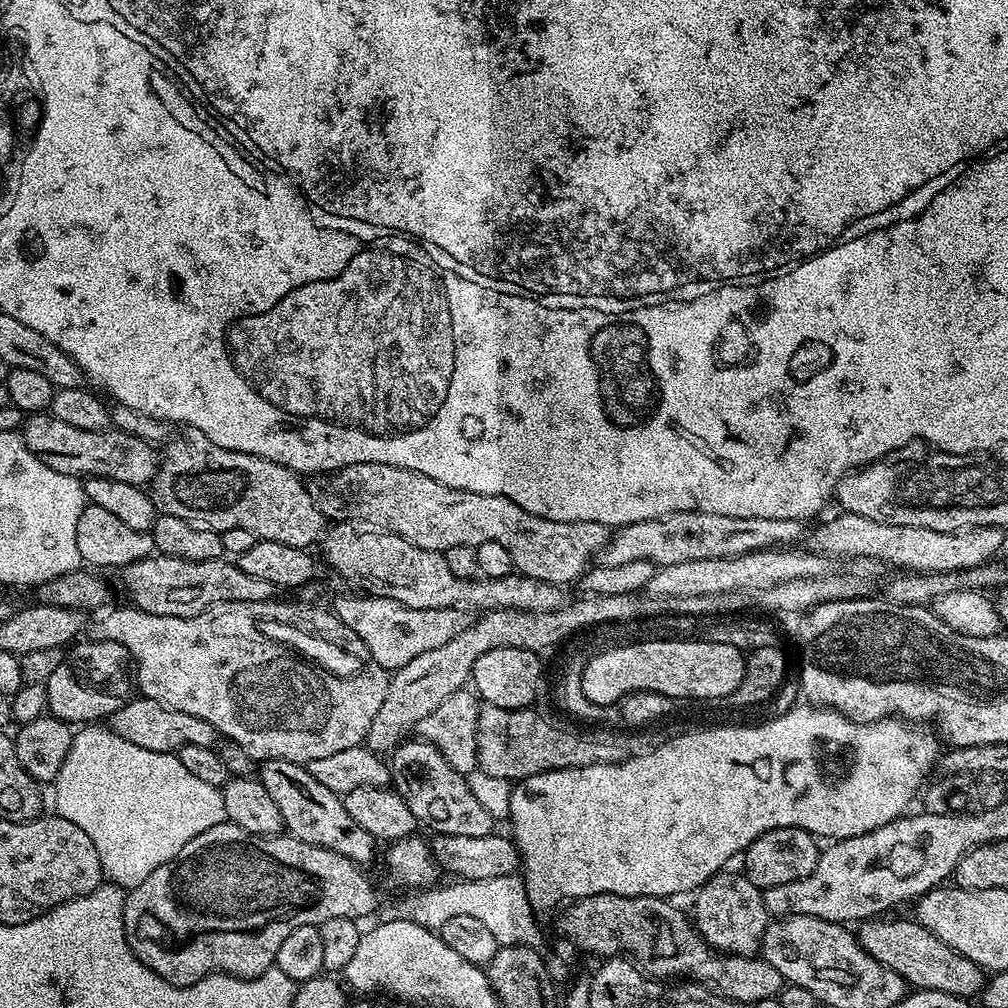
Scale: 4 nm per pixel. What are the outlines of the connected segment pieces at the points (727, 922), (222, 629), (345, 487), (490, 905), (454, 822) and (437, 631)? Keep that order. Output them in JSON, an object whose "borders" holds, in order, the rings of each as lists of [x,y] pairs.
{"borders":[[[[721,870],[711,876],[695,893],[696,905],[690,908],[690,912],[696,929],[711,948],[727,952],[729,956],[754,956],[760,952],[760,943],[770,923],[768,908],[764,905],[763,891],[754,886],[743,871],[732,871]]],[[[221,602],[221,604],[210,606],[202,614],[191,616],[190,618],[159,616],[158,614],[143,612],[141,608],[135,606],[127,607],[109,607],[103,613],[105,616],[93,626],[91,635],[97,640],[113,640],[122,646],[126,646],[126,650],[132,656],[134,680],[138,685],[139,695],[159,704],[165,704],[167,708],[182,710],[182,714],[194,714],[194,718],[202,718],[206,722],[210,722],[224,740],[238,742],[238,746],[242,746],[247,750],[253,760],[257,762],[285,760],[286,762],[307,766],[314,758],[326,758],[329,754],[338,754],[338,750],[350,750],[363,745],[367,741],[370,722],[374,722],[374,714],[378,714],[378,710],[382,706],[382,698],[386,698],[386,690],[390,679],[388,672],[383,676],[380,676],[380,672],[372,672],[372,676],[366,675],[364,680],[354,680],[351,677],[344,679],[334,673],[321,671],[315,664],[309,662],[291,648],[279,644],[278,641],[266,638],[255,626],[257,617],[254,613],[252,614],[253,609],[242,602]]],[[[351,464],[335,472],[312,474],[306,487],[325,521],[359,522],[393,532],[421,550],[441,554],[450,546],[476,549],[482,542],[498,542],[510,554],[519,575],[547,584],[568,586],[571,580],[579,581],[610,535],[607,524],[542,518],[522,510],[510,498],[451,488],[421,472],[389,464]]],[[[519,875],[503,876],[502,878],[482,878],[481,880],[457,879],[456,884],[444,884],[413,891],[401,904],[392,904],[386,913],[390,920],[409,920],[423,928],[438,930],[449,918],[458,918],[458,914],[470,914],[470,918],[478,918],[490,934],[502,946],[517,944],[541,947],[544,936],[540,933],[540,924],[530,906],[528,891]]],[[[405,739],[391,753],[390,784],[406,802],[406,806],[410,806],[410,811],[414,813],[417,822],[423,827],[425,824],[426,827],[433,828],[433,833],[441,836],[469,836],[470,838],[493,835],[494,819],[470,792],[465,773],[454,770],[454,766],[450,766],[450,762],[446,762],[446,758],[442,758],[440,751],[434,745],[428,743],[427,740]]],[[[352,595],[356,596],[338,597],[334,613],[365,642],[369,661],[387,670],[406,666],[418,654],[426,654],[426,650],[435,650],[450,642],[450,638],[458,638],[470,623],[469,613],[459,608],[411,608],[385,596]]]]}

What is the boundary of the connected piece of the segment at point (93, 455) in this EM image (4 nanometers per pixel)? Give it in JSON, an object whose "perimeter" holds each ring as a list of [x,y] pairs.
{"perimeter":[[[32,414],[25,419],[22,425],[22,439],[24,445],[34,455],[40,457],[40,461],[46,462],[46,466],[50,466],[50,470],[58,470],[58,474],[67,476],[110,478],[114,482],[130,482],[130,486],[144,488],[151,485],[154,474],[160,469],[161,457],[149,441],[138,438],[129,432],[123,432],[115,426],[109,426],[102,430],[78,430],[78,426],[69,426],[66,422],[58,422],[58,418],[54,418],[50,414]]]}

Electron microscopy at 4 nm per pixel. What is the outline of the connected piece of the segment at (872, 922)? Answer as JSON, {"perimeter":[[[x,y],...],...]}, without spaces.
{"perimeter":[[[873,918],[859,925],[860,945],[872,956],[877,956],[890,970],[904,979],[905,984],[916,990],[945,992],[965,998],[979,997],[986,983],[985,969],[978,967],[970,958],[958,954],[938,934],[926,926],[917,924],[915,919],[888,920],[892,918]]]}

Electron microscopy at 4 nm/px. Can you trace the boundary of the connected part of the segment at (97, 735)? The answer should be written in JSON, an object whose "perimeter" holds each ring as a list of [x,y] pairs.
{"perimeter":[[[84,726],[73,735],[70,754],[66,754],[66,762],[62,762],[54,787],[55,815],[74,822],[74,826],[80,827],[90,842],[94,842],[105,877],[116,884],[135,886],[146,882],[158,866],[173,860],[190,838],[198,838],[198,834],[210,830],[210,826],[218,826],[226,820],[223,791],[194,778],[179,755],[134,746],[134,742],[122,738],[108,726]]]}

